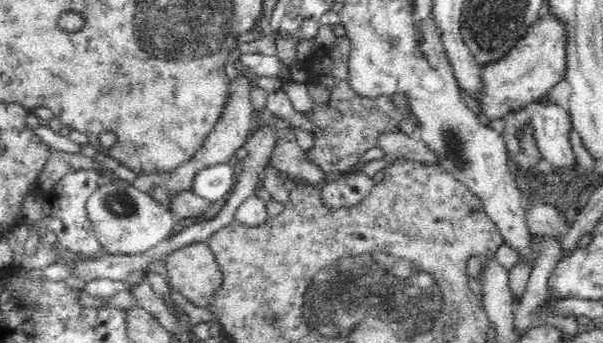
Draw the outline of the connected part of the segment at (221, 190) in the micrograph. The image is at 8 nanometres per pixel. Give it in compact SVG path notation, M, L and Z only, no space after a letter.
M219 163L200 169L193 178L192 192L210 202L223 199L233 189L235 171L228 163Z

